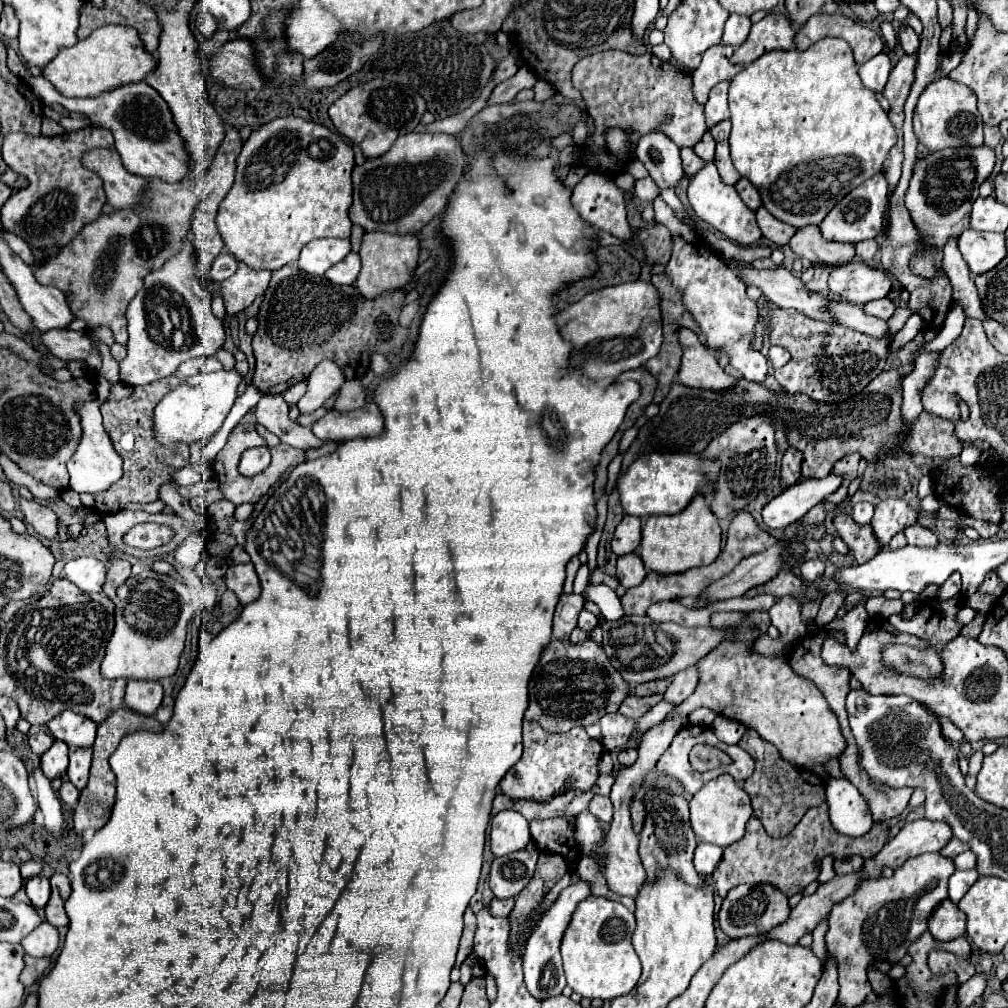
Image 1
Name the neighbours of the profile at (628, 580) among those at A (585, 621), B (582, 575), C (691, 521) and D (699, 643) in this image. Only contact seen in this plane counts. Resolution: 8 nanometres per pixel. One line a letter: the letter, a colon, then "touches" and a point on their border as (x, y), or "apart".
A: apart
B: apart
C: touches (641, 561)
D: apart

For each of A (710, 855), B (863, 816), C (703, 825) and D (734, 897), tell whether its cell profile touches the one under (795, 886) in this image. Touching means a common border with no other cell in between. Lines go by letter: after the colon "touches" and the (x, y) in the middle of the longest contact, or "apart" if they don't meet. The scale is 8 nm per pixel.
A: touches (719, 862)
B: touches (841, 832)
C: touches (744, 833)
D: touches (757, 884)

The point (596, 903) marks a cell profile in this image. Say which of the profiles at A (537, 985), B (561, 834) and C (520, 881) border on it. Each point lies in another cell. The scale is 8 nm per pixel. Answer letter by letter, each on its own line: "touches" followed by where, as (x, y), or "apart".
A: touches (562, 937)
B: apart
C: apart

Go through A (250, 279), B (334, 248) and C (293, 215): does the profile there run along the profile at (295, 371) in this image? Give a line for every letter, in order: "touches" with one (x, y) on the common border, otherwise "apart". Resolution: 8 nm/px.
A: touches (268, 283)
B: touches (307, 272)
C: touches (283, 266)

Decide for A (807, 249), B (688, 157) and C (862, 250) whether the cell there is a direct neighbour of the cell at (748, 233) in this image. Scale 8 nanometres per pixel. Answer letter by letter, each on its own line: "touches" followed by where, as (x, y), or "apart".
A: apart
B: touches (698, 170)
C: apart

